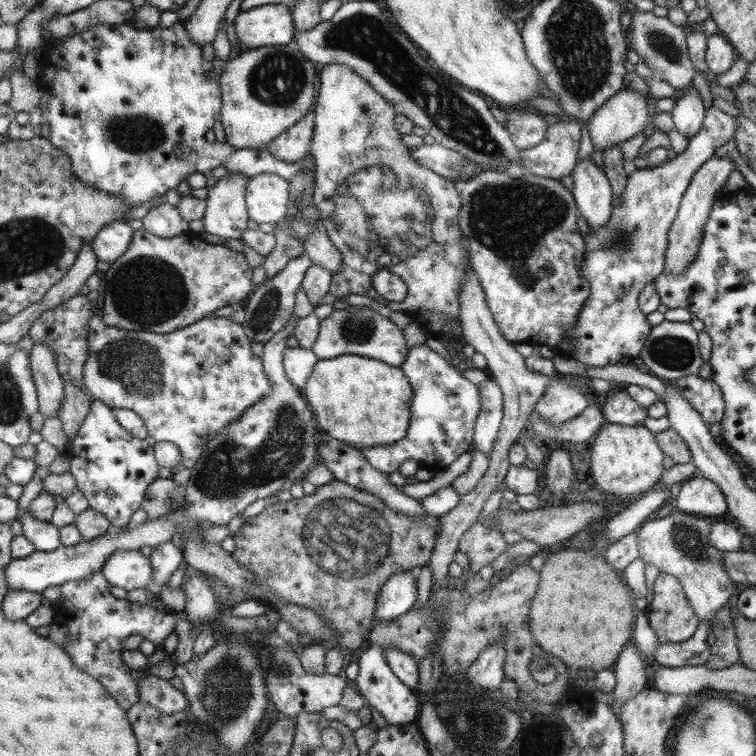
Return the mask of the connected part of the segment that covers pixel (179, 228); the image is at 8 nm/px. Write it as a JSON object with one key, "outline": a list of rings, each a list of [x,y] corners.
{"outline":[[[167,203],[149,209],[142,218],[142,223],[143,229],[161,238],[171,238],[189,231],[188,223],[181,219],[178,210]]]}

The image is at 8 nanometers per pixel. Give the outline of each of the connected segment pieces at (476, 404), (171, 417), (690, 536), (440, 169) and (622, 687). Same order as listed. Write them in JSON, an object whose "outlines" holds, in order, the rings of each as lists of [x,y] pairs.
{"outlines":[[[[426,344],[411,347],[407,360],[399,366],[409,380],[413,393],[409,405],[409,425],[406,436],[385,448],[373,447],[359,450],[359,455],[375,470],[388,476],[398,470],[403,462],[415,460],[418,466],[433,474],[450,466],[463,452],[471,451],[473,426],[481,410],[481,391],[467,381],[457,368],[439,354],[429,350]]],[[[91,314],[88,320],[88,355],[87,360],[85,360],[86,363],[83,365],[83,384],[87,387],[87,392],[92,396],[93,400],[98,400],[111,409],[134,411],[145,424],[149,436],[157,442],[172,443],[179,450],[181,456],[179,467],[191,469],[202,456],[203,450],[206,449],[207,442],[209,442],[219,430],[225,429],[231,422],[237,422],[243,412],[250,409],[251,405],[257,404],[257,402],[265,397],[271,390],[269,377],[267,377],[264,370],[261,370],[262,360],[259,360],[257,356],[251,354],[251,344],[249,344],[249,340],[245,338],[246,334],[243,334],[243,329],[244,328],[241,328],[241,323],[233,322],[230,318],[210,315],[194,322],[193,325],[186,326],[182,329],[175,329],[173,332],[167,332],[165,334],[145,333],[135,330],[119,330],[118,327],[107,326],[106,323],[99,320],[97,316]]],[[[671,512],[663,518],[650,517],[636,530],[636,546],[644,565],[657,567],[660,572],[674,575],[694,607],[699,620],[710,621],[714,612],[722,607],[735,592],[736,585],[723,572],[723,553],[708,541],[709,522],[697,514]]],[[[435,142],[410,148],[409,153],[419,165],[429,167],[435,174],[451,180],[460,173],[462,162],[465,160],[457,152]]],[[[632,644],[619,654],[619,660],[610,668],[615,677],[612,694],[615,701],[625,701],[634,698],[648,682],[643,671],[643,660]]]]}

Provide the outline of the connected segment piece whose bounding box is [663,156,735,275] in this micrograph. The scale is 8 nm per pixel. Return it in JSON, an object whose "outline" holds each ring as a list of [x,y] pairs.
{"outline":[[[728,157],[708,158],[690,178],[690,184],[686,186],[681,204],[678,208],[678,215],[670,226],[670,232],[666,244],[665,265],[663,273],[680,275],[696,255],[697,247],[700,245],[701,229],[709,218],[709,210],[712,200],[720,194],[720,188],[725,184],[729,173],[734,169],[733,161]]]}

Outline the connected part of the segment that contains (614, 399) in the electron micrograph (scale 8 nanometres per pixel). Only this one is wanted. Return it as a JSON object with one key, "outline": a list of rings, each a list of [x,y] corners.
{"outline":[[[622,387],[605,398],[605,402],[601,406],[601,415],[606,423],[629,426],[643,425],[647,416],[645,409],[631,400]]]}

